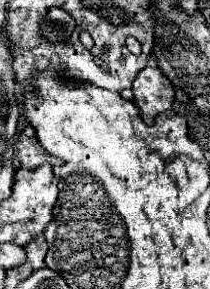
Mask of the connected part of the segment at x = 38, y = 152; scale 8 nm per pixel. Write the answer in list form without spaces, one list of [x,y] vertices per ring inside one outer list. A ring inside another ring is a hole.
[[[32,125],[24,127],[24,131],[20,133],[20,139],[18,139],[18,159],[20,159],[20,165],[24,169],[36,169],[40,167],[42,163],[50,163],[50,165],[60,165],[62,161],[56,159],[54,155],[50,155],[38,141],[36,137],[36,131]]]

